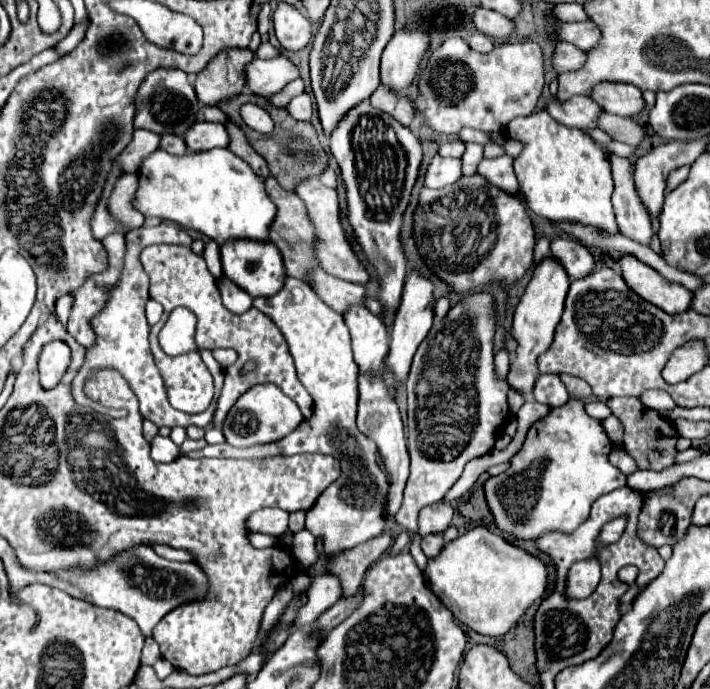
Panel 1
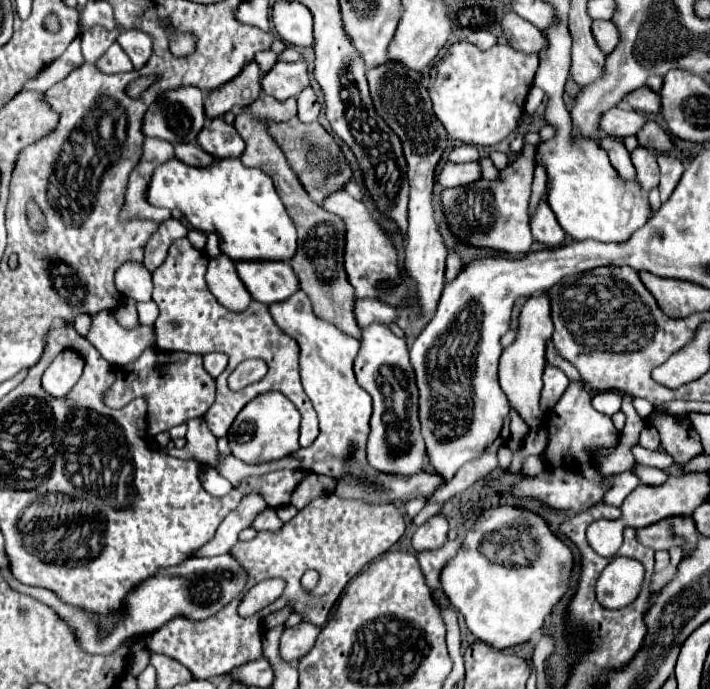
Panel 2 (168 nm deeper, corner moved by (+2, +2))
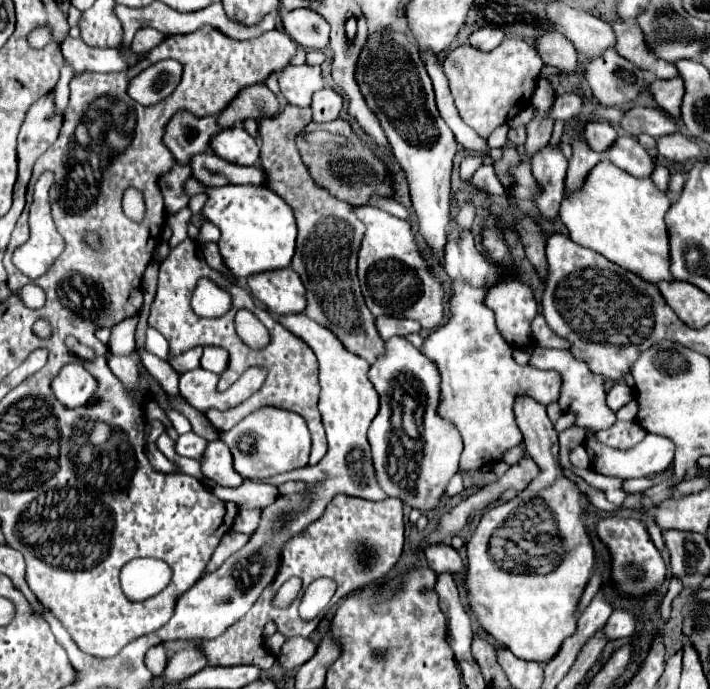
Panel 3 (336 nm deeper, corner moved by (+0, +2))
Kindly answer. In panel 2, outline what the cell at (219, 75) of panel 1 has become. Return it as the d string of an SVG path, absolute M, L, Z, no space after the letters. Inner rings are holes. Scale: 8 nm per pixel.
M252 61L232 81L212 89L206 95L204 111L212 119L228 113L236 105L238 107L250 105L258 95L260 95L260 69Z

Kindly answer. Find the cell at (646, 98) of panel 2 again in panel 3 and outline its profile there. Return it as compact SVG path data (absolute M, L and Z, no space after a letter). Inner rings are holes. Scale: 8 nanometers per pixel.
M674 77L674 79L668 79L668 81L656 79L650 85L650 93L654 95L656 103L666 113L670 113L674 119L680 119L680 107L682 107L682 97L684 97L682 87L684 87L682 77Z

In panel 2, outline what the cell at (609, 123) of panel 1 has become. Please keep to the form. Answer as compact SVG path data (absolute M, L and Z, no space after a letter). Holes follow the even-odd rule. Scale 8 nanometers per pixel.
M648 121L640 129L640 133L636 133L636 139L646 149L654 149L654 151L662 151L662 153L668 153L674 149L674 143L668 137L668 133L654 121Z

